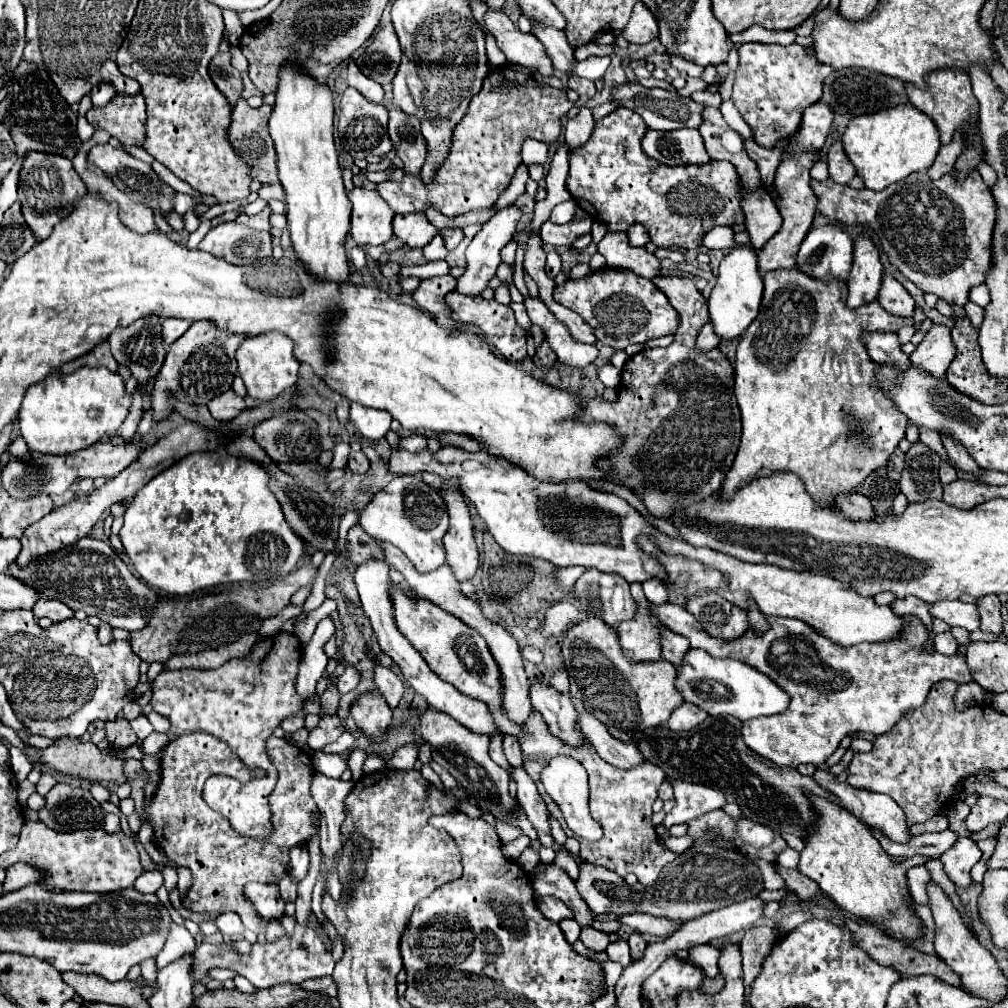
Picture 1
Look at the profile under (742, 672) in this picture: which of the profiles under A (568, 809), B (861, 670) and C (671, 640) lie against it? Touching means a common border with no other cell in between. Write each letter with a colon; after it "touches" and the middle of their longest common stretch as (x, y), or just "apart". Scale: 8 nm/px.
A: apart
B: touches (757, 670)
C: touches (684, 658)

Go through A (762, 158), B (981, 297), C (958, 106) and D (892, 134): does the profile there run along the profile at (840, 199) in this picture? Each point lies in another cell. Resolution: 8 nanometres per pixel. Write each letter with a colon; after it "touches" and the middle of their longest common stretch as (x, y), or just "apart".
A: apart
B: touches (971, 288)
C: touches (964, 176)
D: touches (894, 182)

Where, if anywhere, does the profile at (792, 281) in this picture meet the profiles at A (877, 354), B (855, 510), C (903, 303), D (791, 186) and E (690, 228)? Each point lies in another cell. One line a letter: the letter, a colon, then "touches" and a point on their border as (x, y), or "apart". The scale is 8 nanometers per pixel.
A: touches (865, 343)
B: touches (840, 494)
C: touches (891, 312)
D: touches (779, 268)
E: apart

